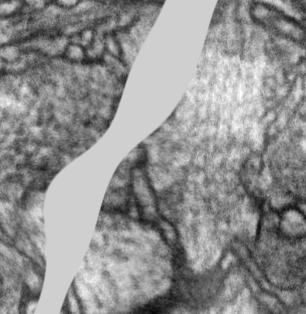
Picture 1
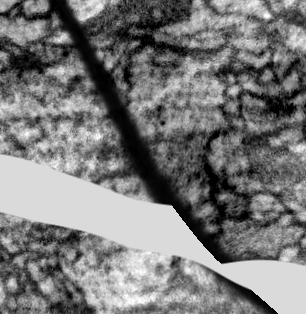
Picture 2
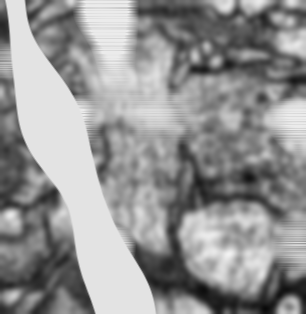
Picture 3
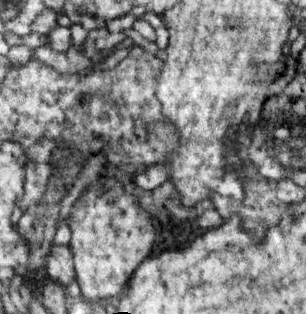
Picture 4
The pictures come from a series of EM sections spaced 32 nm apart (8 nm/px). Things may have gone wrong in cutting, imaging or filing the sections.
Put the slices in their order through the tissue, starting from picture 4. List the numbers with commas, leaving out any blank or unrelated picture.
4, 1, 3, 2

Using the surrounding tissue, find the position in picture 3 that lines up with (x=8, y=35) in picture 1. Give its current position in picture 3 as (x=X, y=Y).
(x=276, y=46)

